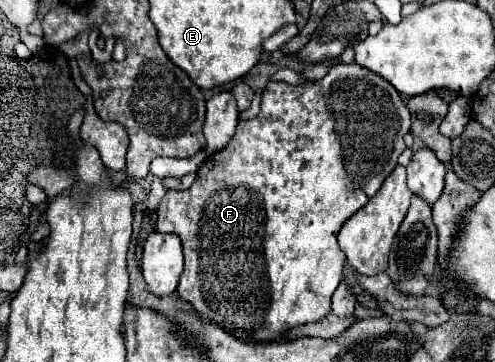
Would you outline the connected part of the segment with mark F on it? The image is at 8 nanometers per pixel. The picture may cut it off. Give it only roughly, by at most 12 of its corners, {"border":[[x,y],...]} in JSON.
{"border":[[357,63],[269,83],[169,189],[177,295],[251,343],[331,313],[409,109]]}

